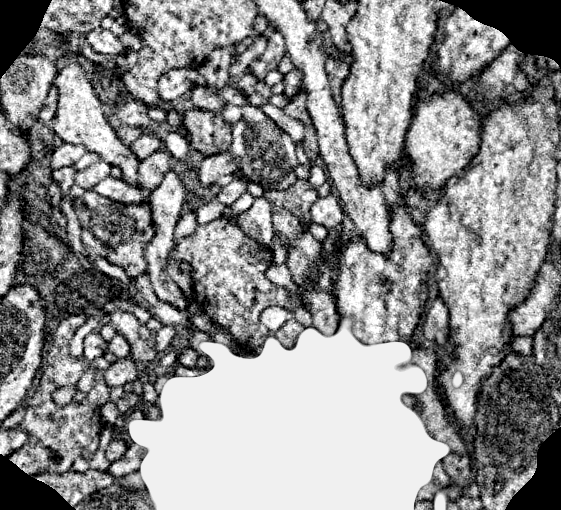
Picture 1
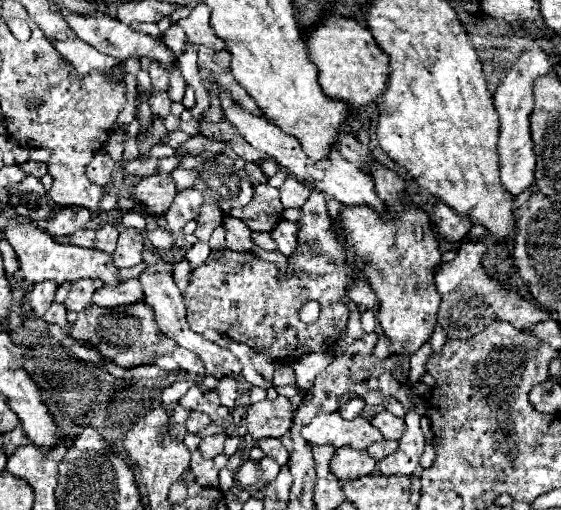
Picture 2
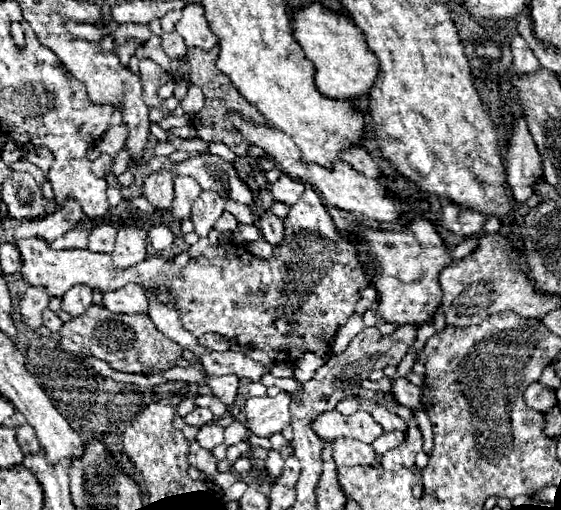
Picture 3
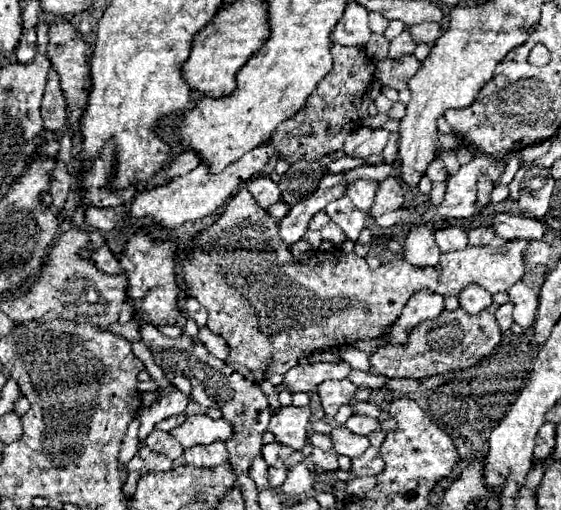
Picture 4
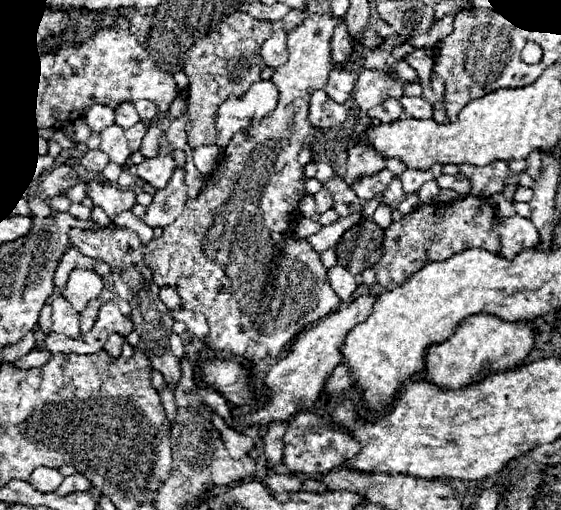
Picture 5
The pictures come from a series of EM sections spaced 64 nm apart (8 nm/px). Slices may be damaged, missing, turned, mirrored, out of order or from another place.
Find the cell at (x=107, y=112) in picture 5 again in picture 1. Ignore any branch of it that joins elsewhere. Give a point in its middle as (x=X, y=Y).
(x=98, y=397)

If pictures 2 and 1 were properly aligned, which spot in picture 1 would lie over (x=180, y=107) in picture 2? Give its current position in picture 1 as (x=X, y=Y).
(x=279, y=76)

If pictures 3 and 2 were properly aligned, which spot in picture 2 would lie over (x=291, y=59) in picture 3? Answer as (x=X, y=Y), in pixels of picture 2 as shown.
(x=299, y=61)

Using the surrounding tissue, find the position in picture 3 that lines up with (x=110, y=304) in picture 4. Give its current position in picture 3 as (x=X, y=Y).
(x=454, y=299)

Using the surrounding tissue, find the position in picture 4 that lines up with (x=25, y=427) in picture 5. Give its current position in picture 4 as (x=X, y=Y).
(x=60, y=463)

